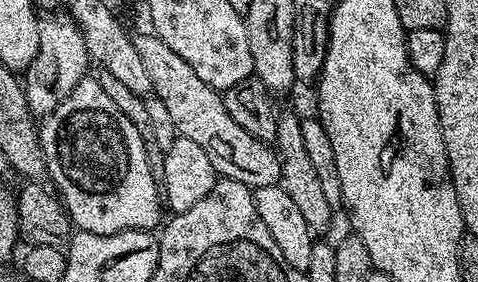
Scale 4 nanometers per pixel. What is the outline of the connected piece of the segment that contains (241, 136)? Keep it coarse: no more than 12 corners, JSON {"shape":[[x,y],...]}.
{"shape":[[136,35],[153,96],[220,177],[280,183],[278,151],[161,37]]}

